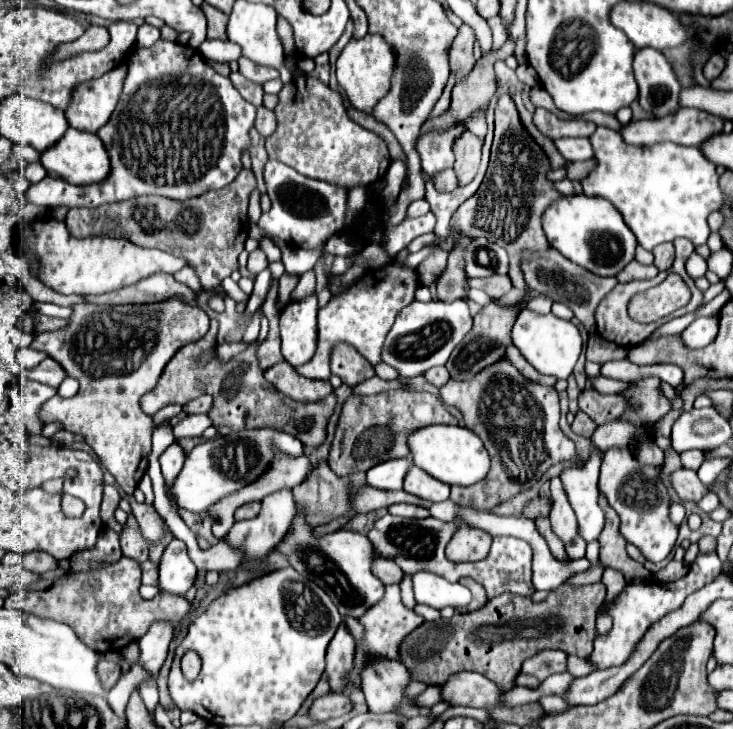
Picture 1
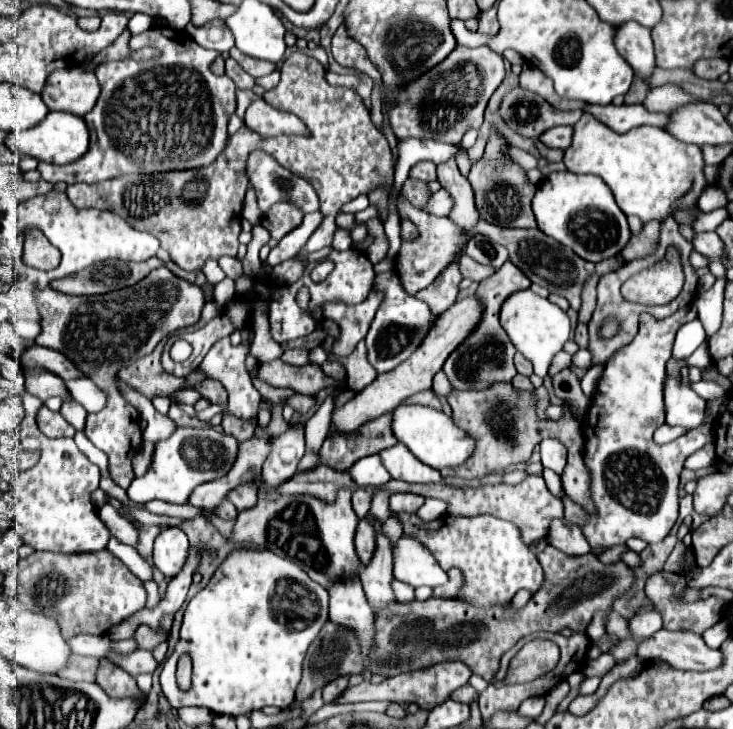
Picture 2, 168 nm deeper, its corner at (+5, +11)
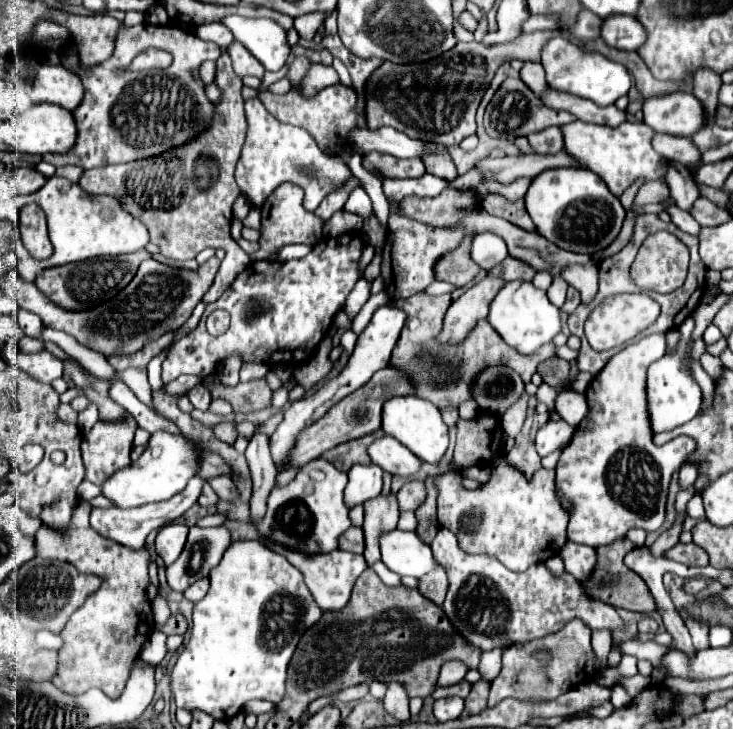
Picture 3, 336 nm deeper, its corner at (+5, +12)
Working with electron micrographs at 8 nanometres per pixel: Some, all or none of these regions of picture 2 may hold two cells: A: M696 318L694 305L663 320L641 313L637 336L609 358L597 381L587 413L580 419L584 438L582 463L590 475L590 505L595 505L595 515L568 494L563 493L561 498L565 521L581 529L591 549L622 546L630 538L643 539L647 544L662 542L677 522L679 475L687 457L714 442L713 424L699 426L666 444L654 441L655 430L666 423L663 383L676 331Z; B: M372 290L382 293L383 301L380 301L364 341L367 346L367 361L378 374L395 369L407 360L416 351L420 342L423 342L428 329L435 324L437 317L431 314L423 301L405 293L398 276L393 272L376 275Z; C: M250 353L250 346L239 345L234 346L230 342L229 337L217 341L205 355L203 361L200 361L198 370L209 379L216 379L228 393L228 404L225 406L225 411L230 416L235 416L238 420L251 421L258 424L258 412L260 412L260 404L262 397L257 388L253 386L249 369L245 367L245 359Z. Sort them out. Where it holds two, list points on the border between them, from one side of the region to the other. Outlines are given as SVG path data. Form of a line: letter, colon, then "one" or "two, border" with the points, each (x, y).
A: one
B: one
C: one

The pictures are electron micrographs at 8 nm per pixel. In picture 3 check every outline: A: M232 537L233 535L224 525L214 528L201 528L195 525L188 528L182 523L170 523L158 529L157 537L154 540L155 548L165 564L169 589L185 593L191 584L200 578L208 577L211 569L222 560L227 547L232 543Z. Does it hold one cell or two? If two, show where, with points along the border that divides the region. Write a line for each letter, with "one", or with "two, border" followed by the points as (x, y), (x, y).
A: two, border (188, 528), (183, 549), (171, 563), (165, 566)

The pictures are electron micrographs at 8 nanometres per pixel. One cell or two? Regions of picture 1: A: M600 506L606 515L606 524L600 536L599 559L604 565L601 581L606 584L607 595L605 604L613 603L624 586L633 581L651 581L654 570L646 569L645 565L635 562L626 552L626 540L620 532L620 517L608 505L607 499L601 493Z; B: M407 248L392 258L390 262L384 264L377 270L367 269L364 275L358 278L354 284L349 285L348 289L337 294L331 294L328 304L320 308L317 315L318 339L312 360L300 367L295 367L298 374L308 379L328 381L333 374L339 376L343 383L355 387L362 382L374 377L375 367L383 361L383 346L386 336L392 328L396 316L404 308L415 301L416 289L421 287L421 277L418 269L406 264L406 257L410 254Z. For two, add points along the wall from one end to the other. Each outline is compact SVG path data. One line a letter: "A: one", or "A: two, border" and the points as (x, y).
A: two, border (605, 566), (609, 565), (617, 569), (623, 575), (626, 583)
B: two, border (374, 367), (351, 345), (338, 343), (332, 349), (330, 355), (330, 370), (333, 373)

